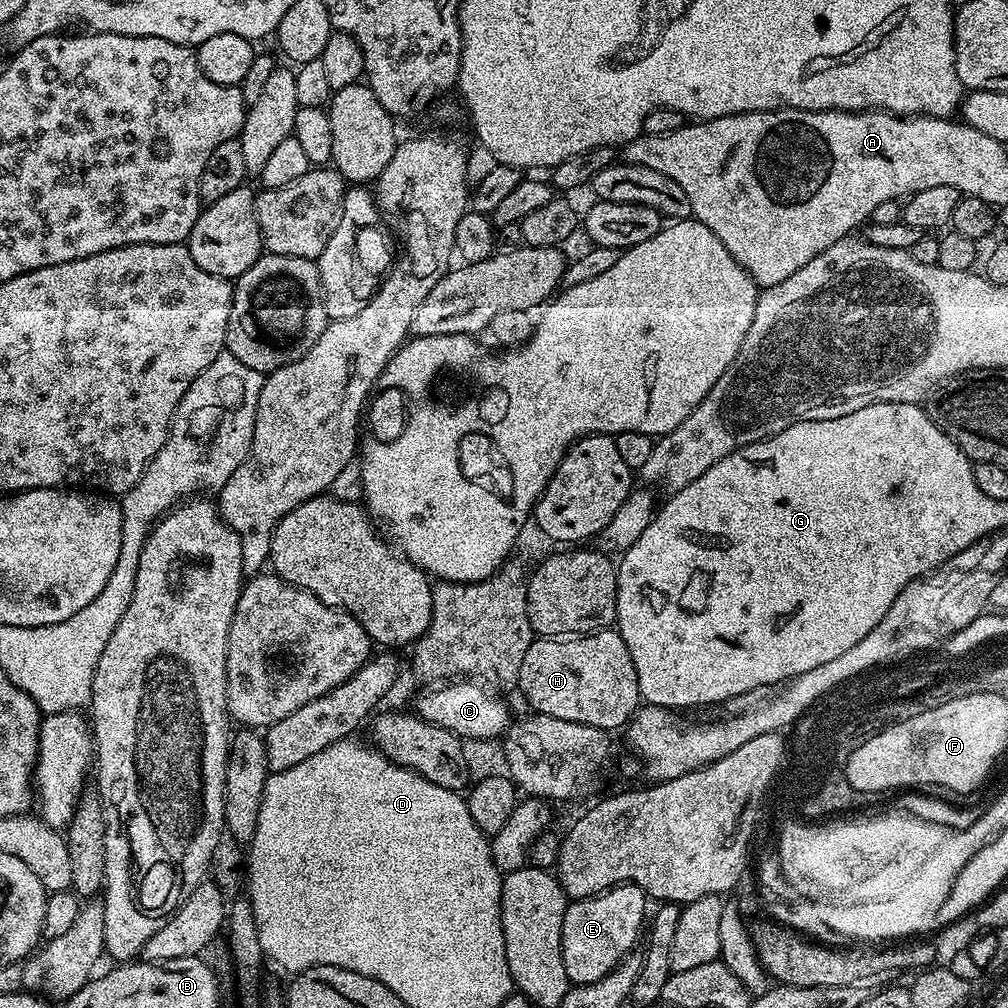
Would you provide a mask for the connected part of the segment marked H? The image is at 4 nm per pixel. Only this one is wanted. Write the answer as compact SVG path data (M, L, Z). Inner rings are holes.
M601 630L567 638L533 639L530 650L526 650L526 658L522 658L519 688L521 694L528 699L528 704L532 707L529 709L533 713L605 730L623 729L642 704L638 674L634 670L630 650L626 650L626 642L622 642L620 633L615 630Z

